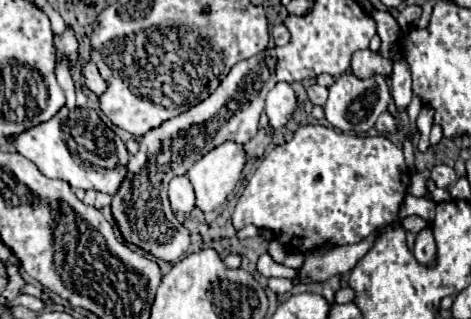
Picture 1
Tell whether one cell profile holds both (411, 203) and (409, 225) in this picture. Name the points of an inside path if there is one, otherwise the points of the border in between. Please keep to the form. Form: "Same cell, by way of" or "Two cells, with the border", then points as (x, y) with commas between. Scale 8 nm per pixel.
Two cells, with the border (402, 222), (406, 218), (409, 218), (410, 216), (419, 216), (420, 218), (427, 220), (430, 224)

